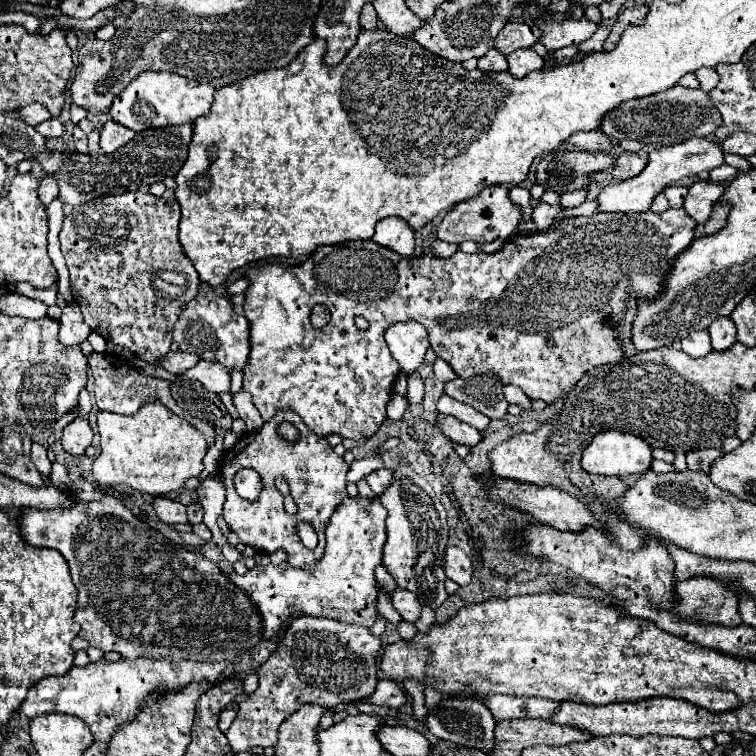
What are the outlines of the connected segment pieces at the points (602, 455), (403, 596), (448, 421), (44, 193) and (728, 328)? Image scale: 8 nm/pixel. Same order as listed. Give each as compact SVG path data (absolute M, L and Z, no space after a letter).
M620 430L596 434L582 454L584 470L606 476L644 474L652 460L652 446L646 440Z
M396 588L392 592L392 604L394 608L400 612L400 616L408 622L416 622L420 618L420 600L416 598L416 594L404 590L404 588Z
M438 414L436 416L436 424L438 428L444 432L444 436L448 436L454 444L466 444L466 446L476 446L482 436L476 428L468 426L466 422L454 418L454 416L448 416L448 414Z
M46 174L46 176L42 178L42 184L40 184L38 194L40 194L42 204L46 204L46 206L58 196L58 182L56 182L56 178L54 178L52 174Z
M718 318L708 326L714 350L726 350L736 342L736 324L730 318Z

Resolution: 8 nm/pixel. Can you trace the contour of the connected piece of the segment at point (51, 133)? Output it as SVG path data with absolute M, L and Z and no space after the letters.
M42 122L38 126L34 126L44 138L60 138L64 134L64 126L58 122Z

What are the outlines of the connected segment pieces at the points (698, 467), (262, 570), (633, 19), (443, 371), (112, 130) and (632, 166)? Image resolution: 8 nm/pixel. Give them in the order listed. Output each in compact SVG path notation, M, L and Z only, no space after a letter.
M692 450L686 454L686 462L688 462L688 468L694 470L694 472L708 472L712 462L716 458L720 458L724 454L724 450Z
M346 498L336 512L332 514L328 526L326 526L326 538L328 538L328 546L324 550L324 558L320 564L304 570L304 568L294 568L288 562L274 566L254 566L248 574L244 576L236 576L234 572L228 574L230 582L236 584L240 590L246 590L248 598L252 600L252 604L256 606L258 614L262 616L262 636L266 640L278 636L278 632L282 630L284 624L300 618L300 616L324 616L324 618L334 618L338 622L344 624L356 624L356 626L366 626L372 628L378 612L376 612L376 580L374 576L374 568L382 562L382 546L386 540L386 528L384 528L384 520L386 520L386 510L384 506L376 500L364 500L364 498Z
M642 2L630 6L630 8L624 8L624 10L620 12L620 16L616 18L616 24L614 24L612 30L610 30L610 36L608 36L606 42L604 42L604 50L614 50L614 48L618 46L618 40L620 40L622 32L624 32L628 26L632 26L632 24L644 22L646 14L648 14L648 6L642 4Z
M436 358L436 360L434 360L434 374L436 374L442 382L450 382L450 380L456 378L454 370L452 370L442 358Z
M108 120L102 130L100 130L100 148L106 152L106 154L112 154L114 150L118 150L120 146L124 146L128 140L134 138L134 132L128 130L126 126L114 122L114 120Z
M620 154L612 168L590 174L590 184L602 184L606 182L622 182L632 176L638 176L646 166L646 158L638 154Z

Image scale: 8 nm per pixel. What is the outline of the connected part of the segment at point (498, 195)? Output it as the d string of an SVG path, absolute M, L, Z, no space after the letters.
M488 186L484 188L478 196L460 202L454 210L450 210L442 222L436 228L436 236L444 242L454 242L460 244L464 240L474 240L474 242L492 242L496 238L510 238L512 234L518 232L518 224L522 220L520 206L510 202L508 198L508 188L504 186Z

